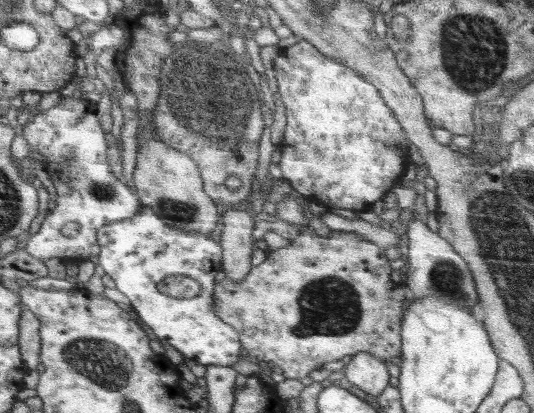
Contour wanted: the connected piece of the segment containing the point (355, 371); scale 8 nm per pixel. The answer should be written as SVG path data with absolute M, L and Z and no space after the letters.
M354 354L344 369L344 378L362 393L378 397L389 386L391 376L384 360L375 358L372 354Z

